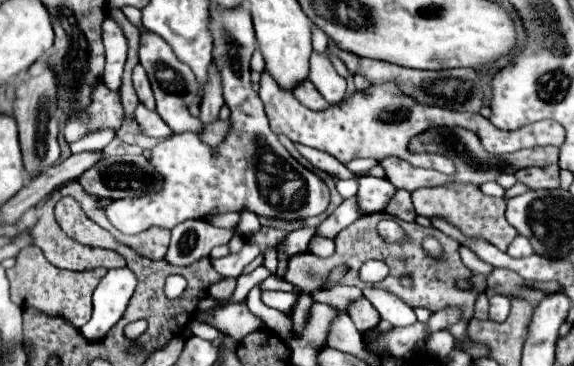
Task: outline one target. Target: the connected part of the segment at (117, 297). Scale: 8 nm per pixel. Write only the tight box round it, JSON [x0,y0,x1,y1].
[80,268,137,342]

